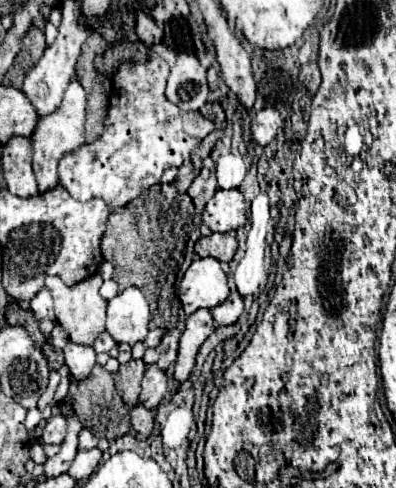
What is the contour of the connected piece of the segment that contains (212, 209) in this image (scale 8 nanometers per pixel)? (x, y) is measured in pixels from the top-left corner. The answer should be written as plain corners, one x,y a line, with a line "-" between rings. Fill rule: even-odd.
218,189
206,203
204,223
210,231
234,231
246,223
246,201
238,189

